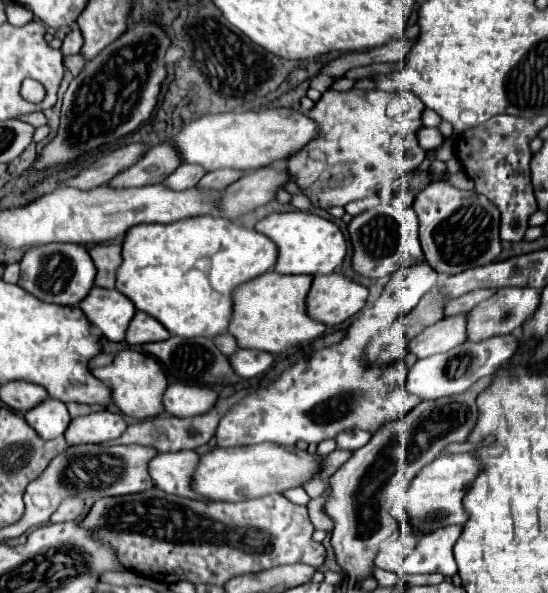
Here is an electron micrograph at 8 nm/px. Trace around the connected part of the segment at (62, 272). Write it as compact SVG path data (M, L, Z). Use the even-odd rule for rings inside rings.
M46 244L40 248L30 248L20 260L20 280L18 286L36 296L42 302L78 306L80 300L94 286L96 268L86 250L80 244Z

